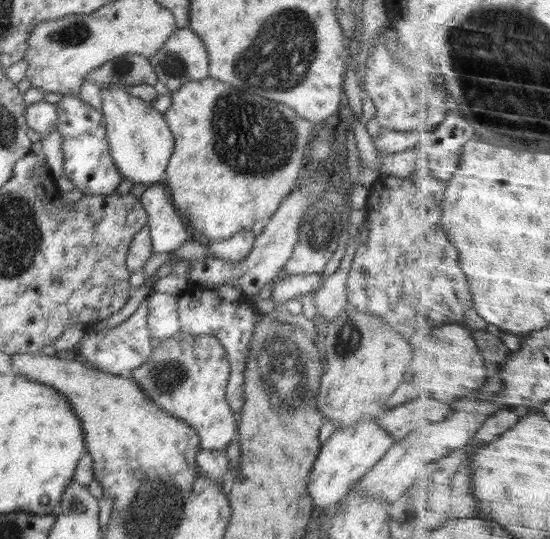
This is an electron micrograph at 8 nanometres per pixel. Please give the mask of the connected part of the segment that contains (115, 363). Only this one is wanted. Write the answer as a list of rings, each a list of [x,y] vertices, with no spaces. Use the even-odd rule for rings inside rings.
[[[148,296],[138,310],[129,316],[129,319],[115,328],[98,329],[86,333],[74,352],[87,358],[86,364],[105,373],[115,374],[119,377],[131,377],[131,370],[139,366],[154,354],[155,350],[150,344],[150,333],[147,327],[147,314],[149,314]]]

